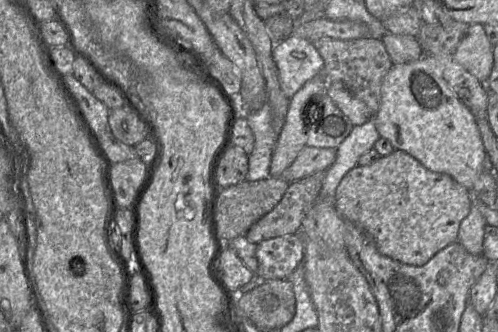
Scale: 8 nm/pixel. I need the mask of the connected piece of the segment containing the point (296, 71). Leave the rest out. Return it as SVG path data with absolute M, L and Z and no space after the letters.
M293 35L275 43L272 56L276 63L281 90L289 99L305 82L322 72L324 66L314 44Z

